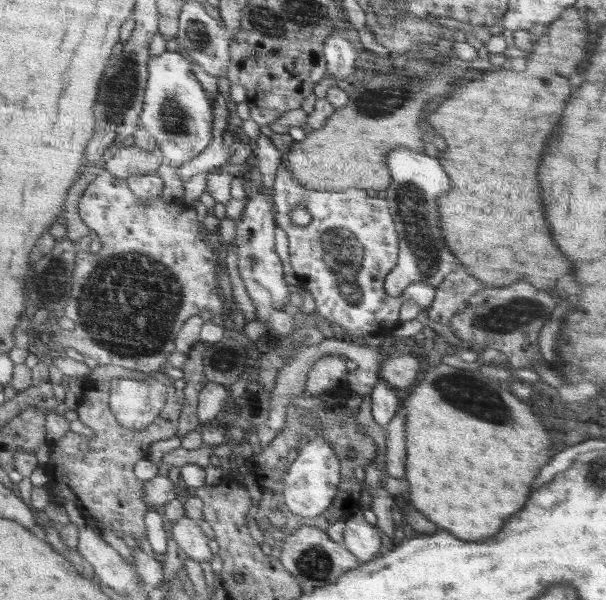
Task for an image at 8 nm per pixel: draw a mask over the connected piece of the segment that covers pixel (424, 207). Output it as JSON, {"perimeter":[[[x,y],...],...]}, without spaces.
{"perimeter":[[[397,147],[385,159],[385,167],[392,174],[393,183],[385,189],[386,201],[392,214],[399,240],[397,264],[384,282],[388,295],[398,296],[410,283],[423,281],[434,289],[441,285],[452,271],[454,255],[446,249],[442,233],[438,229],[438,205],[436,195],[450,189],[450,179],[434,157],[405,147]]]}

